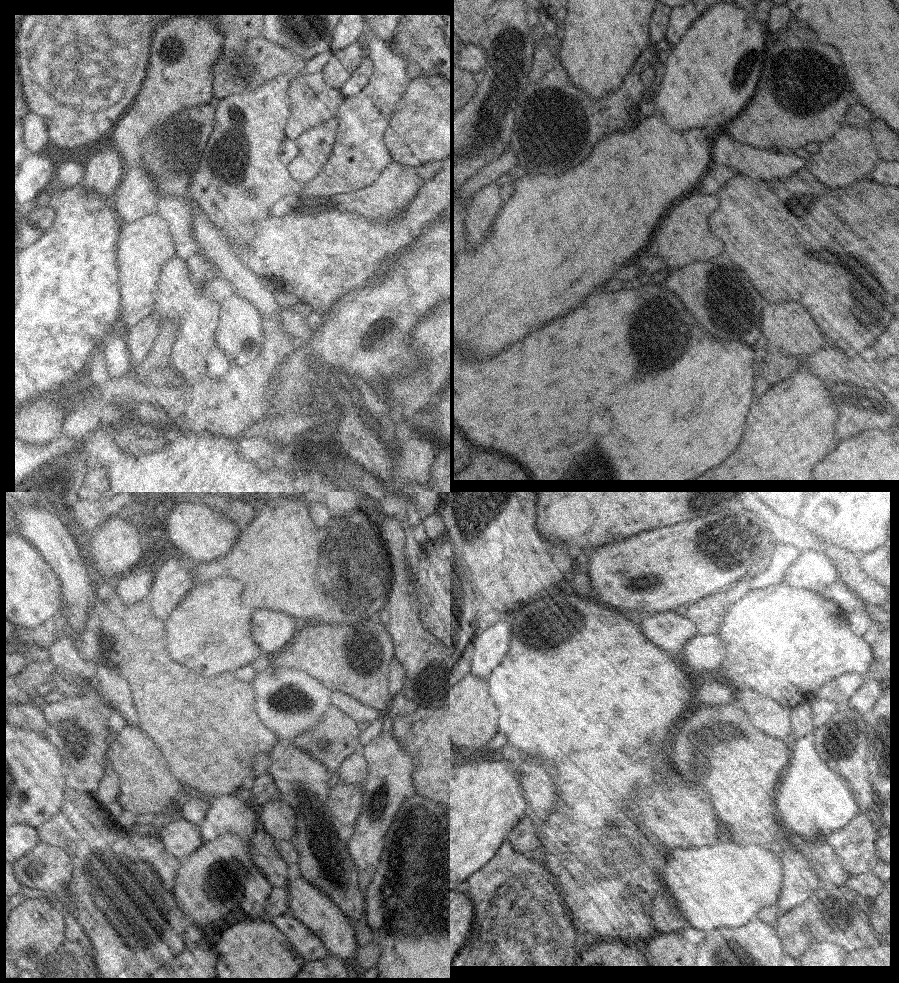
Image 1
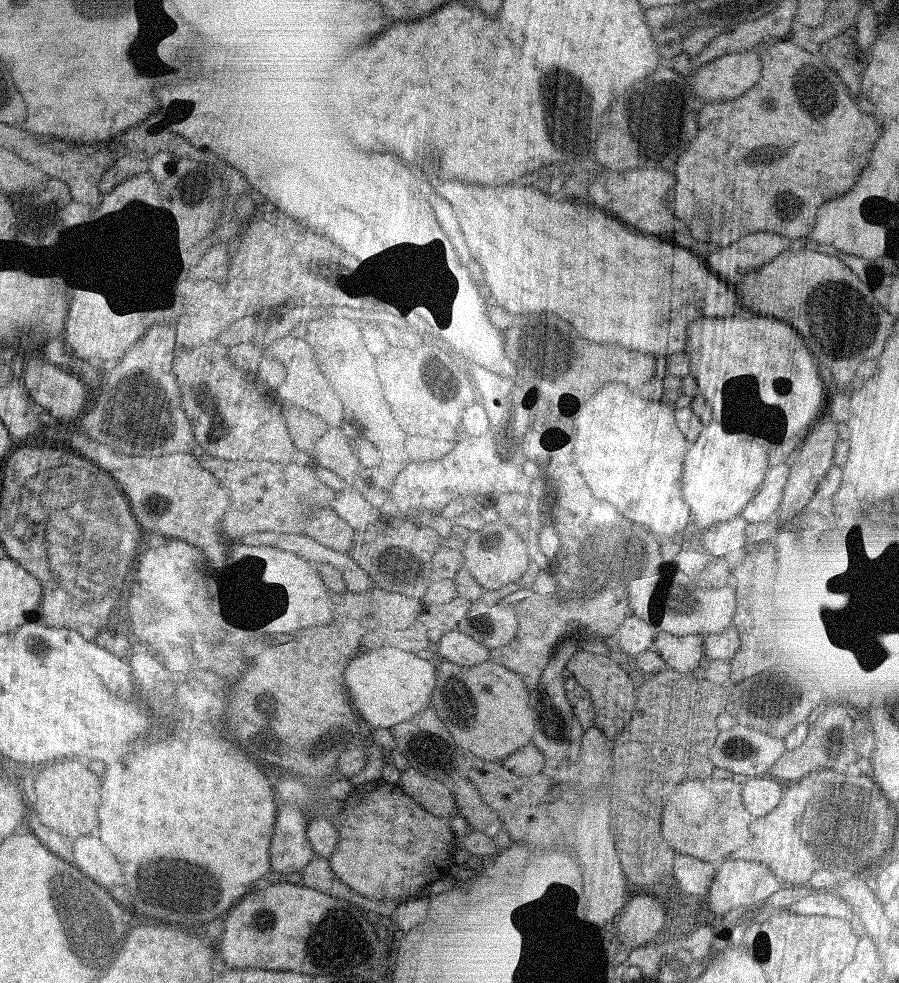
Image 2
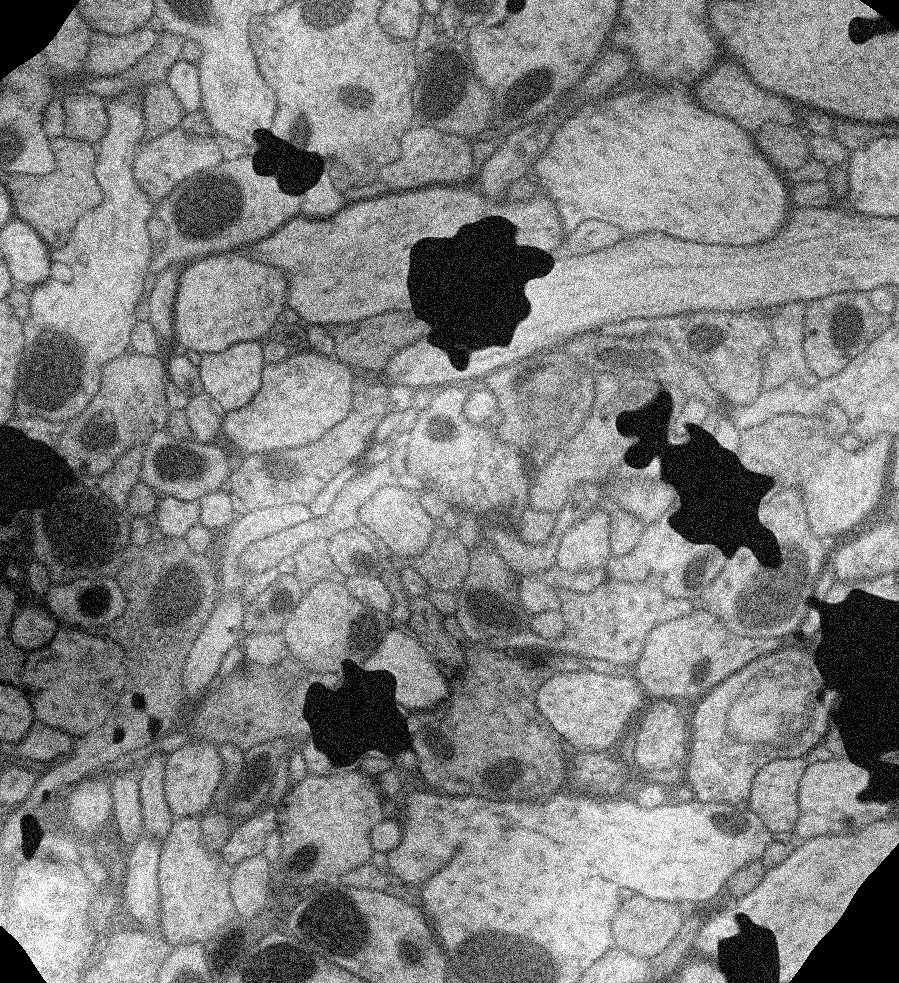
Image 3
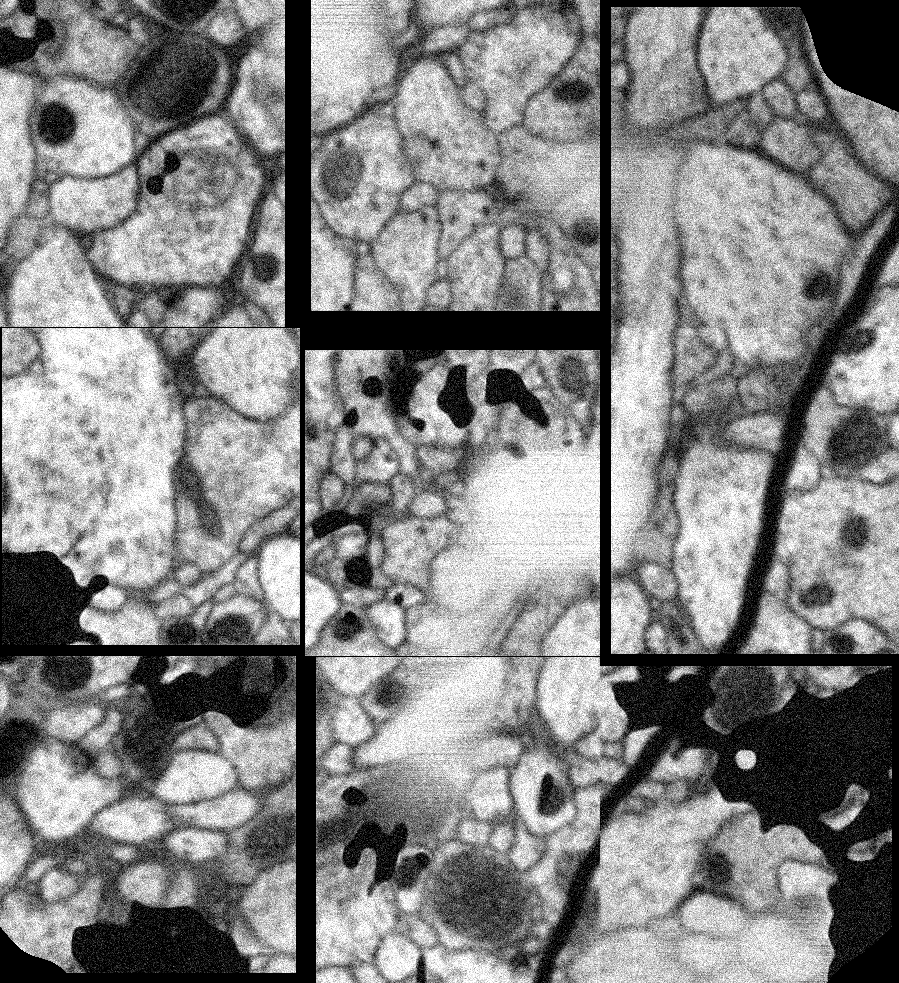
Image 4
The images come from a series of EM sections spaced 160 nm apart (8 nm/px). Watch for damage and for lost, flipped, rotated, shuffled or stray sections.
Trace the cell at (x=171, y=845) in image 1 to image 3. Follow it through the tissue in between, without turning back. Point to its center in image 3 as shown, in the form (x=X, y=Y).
(x=216, y=508)

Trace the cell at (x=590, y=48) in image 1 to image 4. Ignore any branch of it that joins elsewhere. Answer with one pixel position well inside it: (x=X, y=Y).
(x=594, y=646)

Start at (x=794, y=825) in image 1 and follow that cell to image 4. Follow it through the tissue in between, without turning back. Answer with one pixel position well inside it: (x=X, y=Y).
(x=294, y=570)

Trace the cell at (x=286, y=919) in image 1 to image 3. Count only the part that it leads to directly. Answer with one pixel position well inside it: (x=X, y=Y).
(x=186, y=375)

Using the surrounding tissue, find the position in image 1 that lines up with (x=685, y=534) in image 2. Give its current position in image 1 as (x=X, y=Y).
(x=225, y=924)

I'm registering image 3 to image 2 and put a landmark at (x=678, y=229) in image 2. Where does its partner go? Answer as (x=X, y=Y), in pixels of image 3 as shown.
(x=375, y=186)

